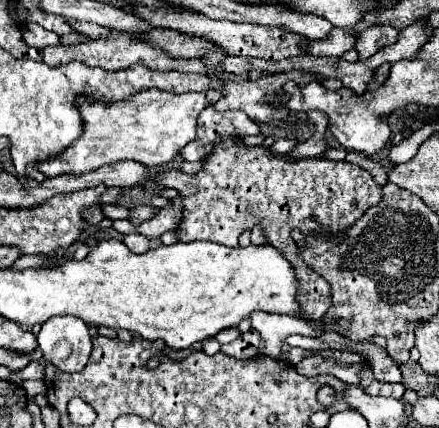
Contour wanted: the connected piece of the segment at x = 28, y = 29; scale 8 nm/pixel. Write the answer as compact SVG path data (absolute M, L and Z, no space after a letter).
M27 23L21 27L21 39L35 49L43 49L47 45L59 45L59 37L47 29L43 29L41 25L35 23Z

